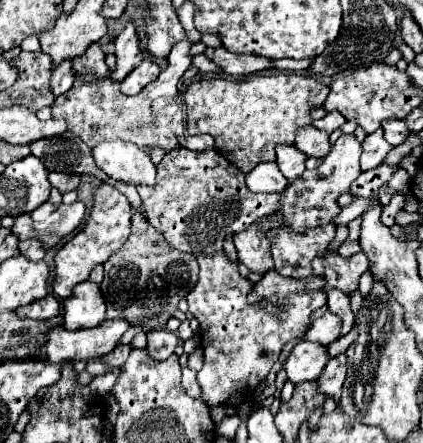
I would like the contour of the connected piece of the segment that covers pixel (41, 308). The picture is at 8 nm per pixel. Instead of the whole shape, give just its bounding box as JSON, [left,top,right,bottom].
[17,294,59,320]

